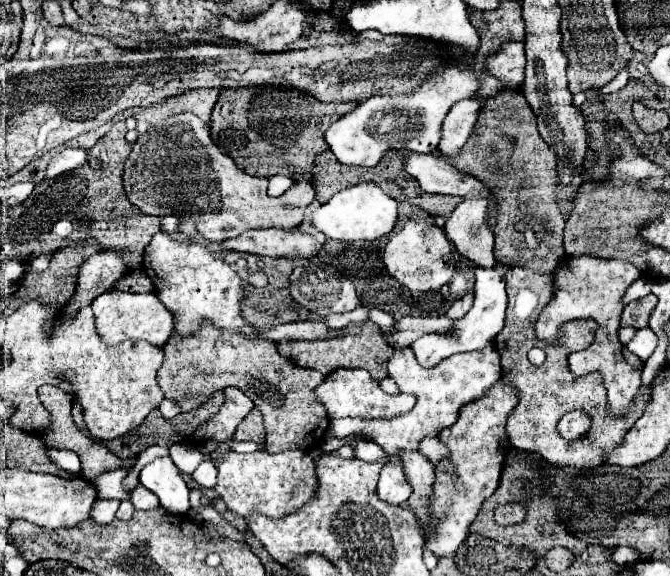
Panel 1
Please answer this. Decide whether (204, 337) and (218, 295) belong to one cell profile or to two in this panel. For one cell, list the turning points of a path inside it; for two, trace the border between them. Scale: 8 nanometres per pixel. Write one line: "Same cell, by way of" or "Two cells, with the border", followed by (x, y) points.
Two cells, with the border (173, 334), (191, 335), (193, 332), (198, 331), (200, 323), (210, 322), (220, 329), (240, 331), (240, 333), (248, 337), (261, 337), (277, 344)

